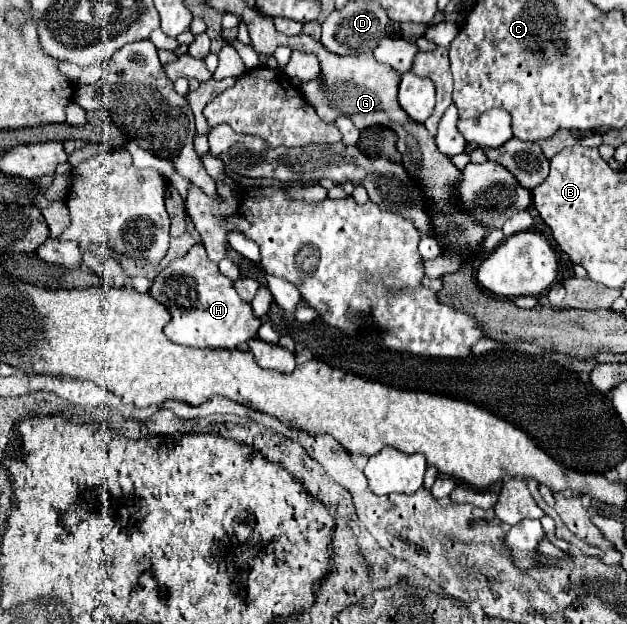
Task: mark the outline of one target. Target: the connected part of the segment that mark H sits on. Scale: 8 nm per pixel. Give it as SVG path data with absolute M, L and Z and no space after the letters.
M194 244L184 258L162 268L150 286L150 296L172 312L166 336L182 346L238 348L250 338L256 338L260 328L260 318L256 318L252 306L238 296L234 282L218 270L218 264L208 260L204 244Z

